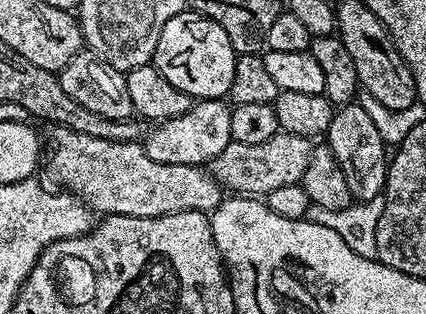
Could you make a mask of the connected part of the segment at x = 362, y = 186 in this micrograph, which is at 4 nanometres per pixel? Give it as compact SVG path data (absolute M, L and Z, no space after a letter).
M359 102L336 107L333 122L329 122L329 130L325 133L325 143L333 150L333 158L337 158L337 166L341 166L345 182L349 182L352 201L372 200L383 195L383 187L387 181L389 148L383 142L376 124Z

